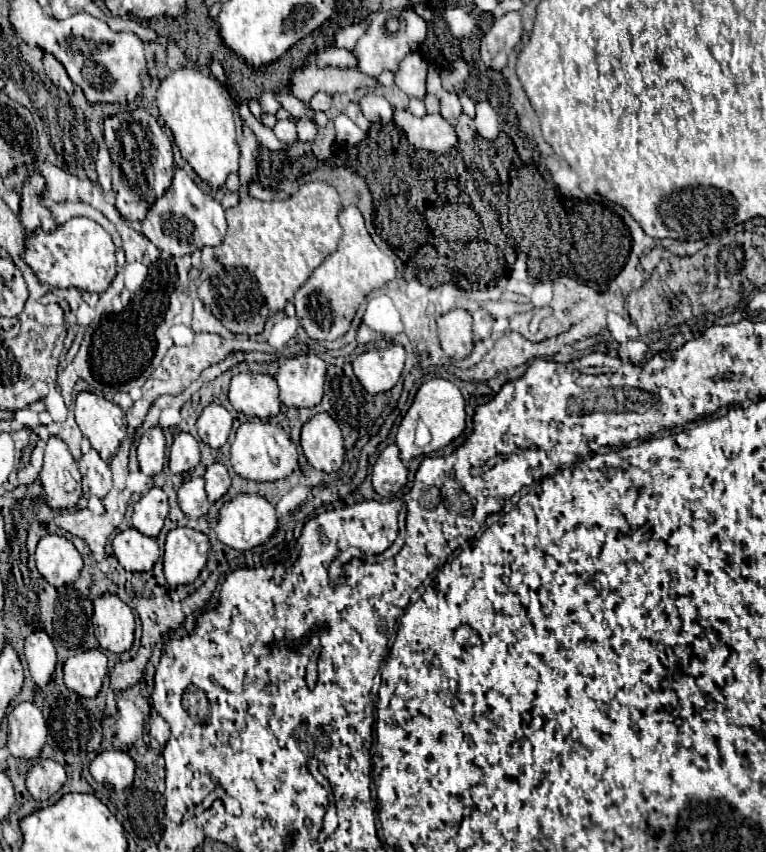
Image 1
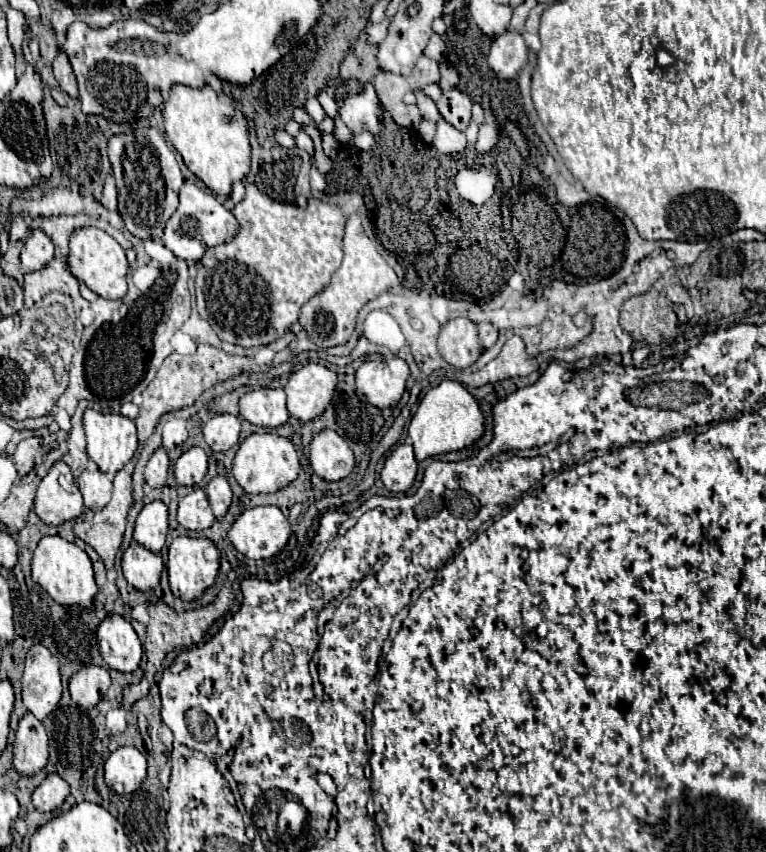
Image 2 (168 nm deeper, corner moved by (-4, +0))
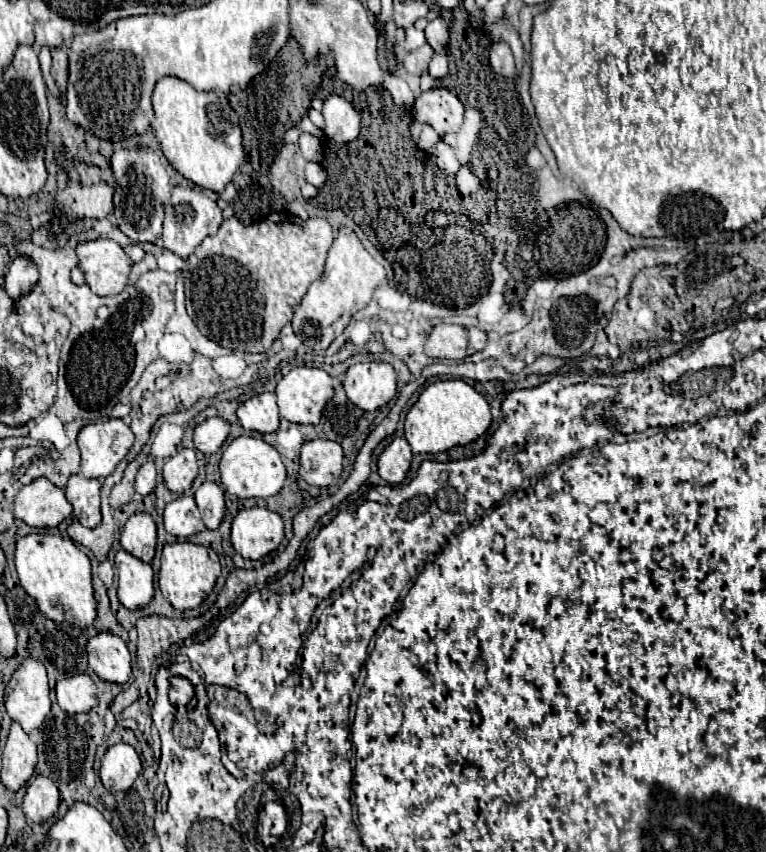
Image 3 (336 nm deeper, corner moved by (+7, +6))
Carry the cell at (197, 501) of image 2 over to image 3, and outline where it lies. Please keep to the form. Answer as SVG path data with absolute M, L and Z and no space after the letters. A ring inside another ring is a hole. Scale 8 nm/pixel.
M183 496L179 500L169 502L165 506L163 522L165 522L165 530L177 538L189 538L205 530L193 496Z

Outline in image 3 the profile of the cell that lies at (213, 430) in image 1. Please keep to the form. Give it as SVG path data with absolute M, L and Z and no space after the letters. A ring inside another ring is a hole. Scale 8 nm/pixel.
M213 416L207 418L203 424L199 424L195 428L195 448L199 452L203 452L205 456L211 456L215 452L219 452L219 448L223 446L223 442L229 436L229 422Z

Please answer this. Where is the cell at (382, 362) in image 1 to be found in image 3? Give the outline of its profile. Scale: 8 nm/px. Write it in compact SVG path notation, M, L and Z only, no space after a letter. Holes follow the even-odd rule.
M359 362L347 370L343 388L357 408L371 412L385 406L397 394L397 376L391 364Z

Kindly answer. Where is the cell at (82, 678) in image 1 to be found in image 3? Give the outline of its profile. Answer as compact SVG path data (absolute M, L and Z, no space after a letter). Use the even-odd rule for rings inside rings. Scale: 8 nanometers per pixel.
M71 676L57 682L57 704L67 714L81 714L89 712L97 706L97 686L95 682L83 676Z

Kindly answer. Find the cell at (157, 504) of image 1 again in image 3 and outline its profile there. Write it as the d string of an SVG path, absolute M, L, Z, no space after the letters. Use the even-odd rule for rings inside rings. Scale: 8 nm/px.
M133 514L121 532L121 548L143 562L151 562L155 554L157 532L149 514Z

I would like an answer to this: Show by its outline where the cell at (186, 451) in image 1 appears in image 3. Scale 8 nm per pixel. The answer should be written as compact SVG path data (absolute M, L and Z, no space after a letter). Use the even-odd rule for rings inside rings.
M179 450L163 466L163 480L169 492L183 494L197 478L197 458L193 450Z

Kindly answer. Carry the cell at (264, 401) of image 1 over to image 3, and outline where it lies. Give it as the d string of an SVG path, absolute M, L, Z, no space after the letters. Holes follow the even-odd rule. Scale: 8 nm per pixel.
M263 392L251 396L237 410L239 424L245 430L255 430L261 434L275 432L279 428L279 408L275 392Z

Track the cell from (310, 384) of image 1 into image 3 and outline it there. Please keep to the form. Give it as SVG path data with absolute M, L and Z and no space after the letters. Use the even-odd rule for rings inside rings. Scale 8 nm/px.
M293 368L277 384L281 418L295 424L319 424L325 404L333 398L333 378L321 368Z

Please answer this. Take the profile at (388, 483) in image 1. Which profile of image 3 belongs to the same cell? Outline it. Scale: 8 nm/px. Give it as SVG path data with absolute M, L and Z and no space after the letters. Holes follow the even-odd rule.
M395 438L379 456L379 476L389 484L399 484L409 472L411 458L413 454L409 442L405 438Z

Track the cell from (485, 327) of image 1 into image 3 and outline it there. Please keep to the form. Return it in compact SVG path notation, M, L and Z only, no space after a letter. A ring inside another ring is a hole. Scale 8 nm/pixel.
M469 328L469 348L471 348L471 352L483 350L485 344L487 344L487 334L483 330Z

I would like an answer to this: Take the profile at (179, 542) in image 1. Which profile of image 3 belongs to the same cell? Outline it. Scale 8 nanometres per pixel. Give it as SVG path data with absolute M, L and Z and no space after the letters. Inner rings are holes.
M175 542L167 544L161 554L161 570L159 570L159 590L171 602L171 606L179 612L191 610L203 604L207 594L213 590L217 576L221 574L221 564L215 552L205 546L193 542Z

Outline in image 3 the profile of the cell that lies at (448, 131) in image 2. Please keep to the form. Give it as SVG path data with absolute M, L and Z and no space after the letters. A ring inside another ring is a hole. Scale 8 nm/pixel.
M439 140L439 144L433 150L433 160L437 162L437 166L447 174L447 176L455 176L461 168L461 164L455 158L455 150L451 146L447 146L443 140Z

